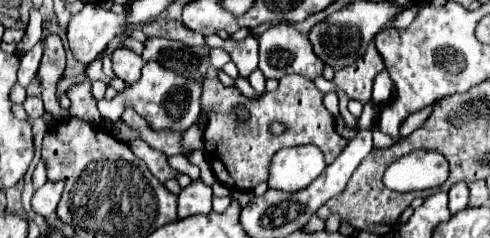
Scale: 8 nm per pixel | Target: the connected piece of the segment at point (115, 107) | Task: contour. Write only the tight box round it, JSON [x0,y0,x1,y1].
[98,62,202,132]

